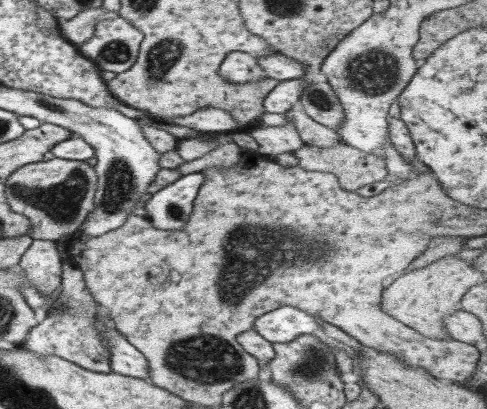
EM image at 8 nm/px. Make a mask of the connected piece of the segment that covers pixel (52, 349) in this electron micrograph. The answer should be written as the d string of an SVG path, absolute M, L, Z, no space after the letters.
M69 259L61 261L60 287L57 289L56 303L58 304L45 318L27 333L21 347L37 356L60 357L92 372L111 372L108 363L108 357L110 357L108 347L93 327L96 317L98 321L110 325L107 311L93 299L85 287L81 270Z

